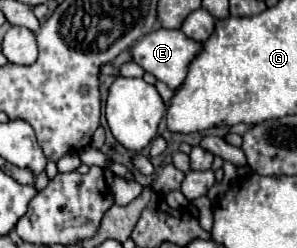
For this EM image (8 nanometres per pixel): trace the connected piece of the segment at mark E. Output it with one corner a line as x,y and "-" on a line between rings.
159,28
151,34
145,34
145,38
137,40
131,46
131,60
135,64
139,64
145,72
153,74
157,80
165,82
171,90
177,90
181,86
181,82
185,80
187,74
187,66
189,62
201,52
201,44
193,42
191,38
185,38
185,34
181,34
181,30
167,30
167,28

